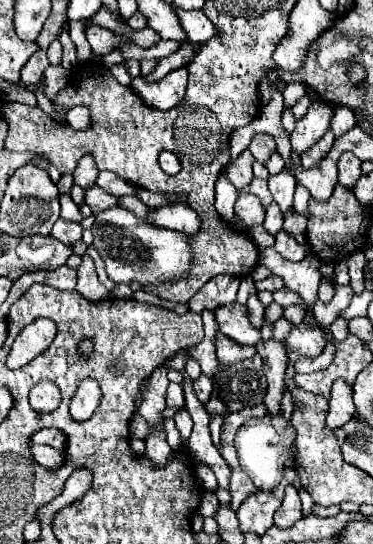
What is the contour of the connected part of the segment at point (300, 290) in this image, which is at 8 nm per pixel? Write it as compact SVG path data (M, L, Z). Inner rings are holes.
M270 247L260 253L260 263L266 265L274 275L282 277L286 287L298 293L312 307L312 303L316 301L318 283L320 283L320 271L318 271L320 259L306 257L304 261L292 263L292 261L286 261L282 255L278 255L274 247Z

